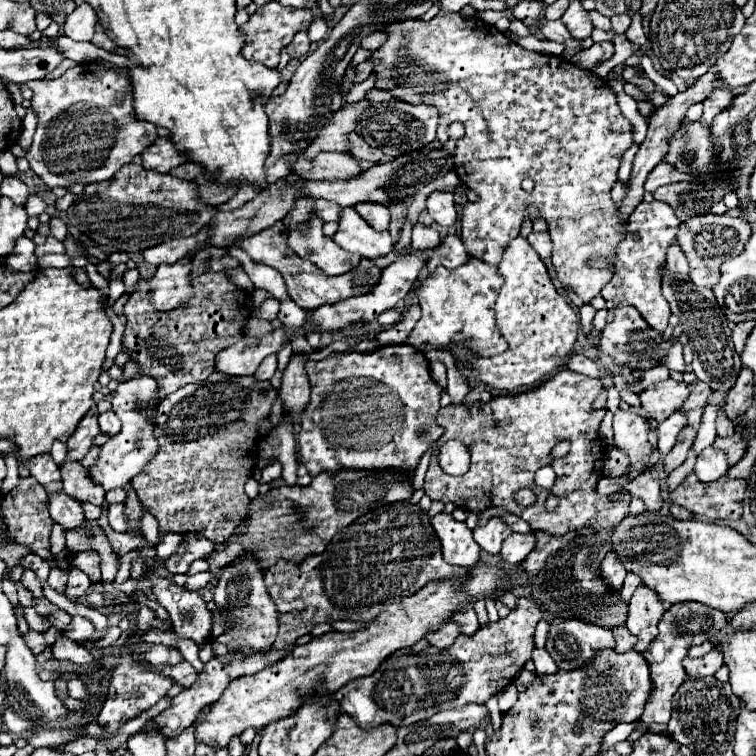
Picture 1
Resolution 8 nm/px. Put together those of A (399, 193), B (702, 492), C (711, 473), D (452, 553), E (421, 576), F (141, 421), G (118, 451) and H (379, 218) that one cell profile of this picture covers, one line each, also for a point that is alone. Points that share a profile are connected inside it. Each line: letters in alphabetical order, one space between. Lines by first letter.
A
B
C
D
E
F G
H

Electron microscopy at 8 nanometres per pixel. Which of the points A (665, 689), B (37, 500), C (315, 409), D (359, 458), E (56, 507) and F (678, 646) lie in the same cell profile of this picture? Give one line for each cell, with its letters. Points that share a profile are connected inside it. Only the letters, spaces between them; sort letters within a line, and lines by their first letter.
A F
B
C D
E

